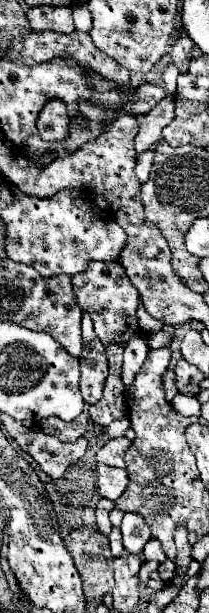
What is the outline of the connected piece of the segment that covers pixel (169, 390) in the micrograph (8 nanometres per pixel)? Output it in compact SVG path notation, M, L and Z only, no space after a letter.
M167 370L163 374L163 392L165 392L167 402L171 402L171 398L177 394L177 388L175 388L175 372L173 370Z

